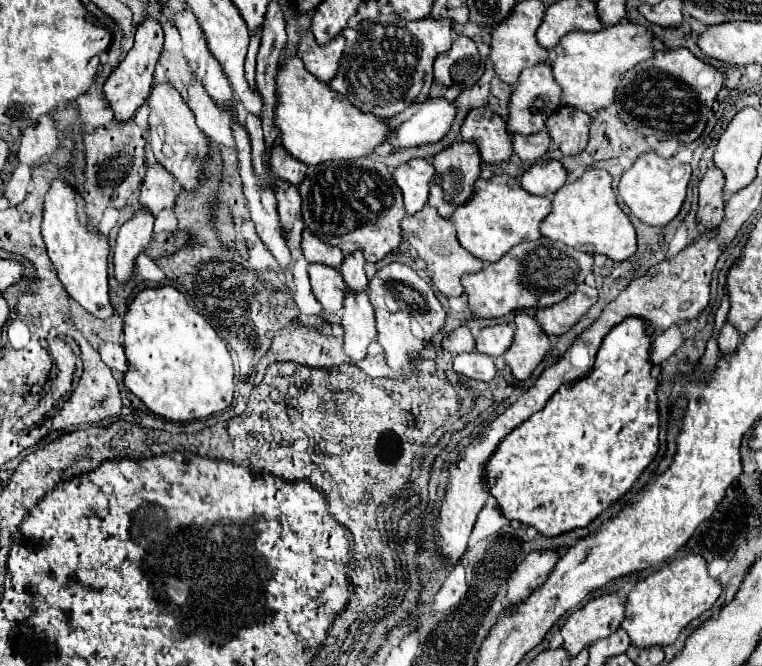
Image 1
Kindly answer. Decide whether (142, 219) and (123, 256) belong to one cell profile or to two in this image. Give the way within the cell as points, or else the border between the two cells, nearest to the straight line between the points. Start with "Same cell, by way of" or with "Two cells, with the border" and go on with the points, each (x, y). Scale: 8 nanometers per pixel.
Same cell, by way of (120, 252)

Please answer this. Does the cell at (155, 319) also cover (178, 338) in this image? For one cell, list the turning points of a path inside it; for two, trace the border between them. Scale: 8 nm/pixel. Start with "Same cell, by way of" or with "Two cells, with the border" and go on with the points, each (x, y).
Same cell, by way of (159, 323)

